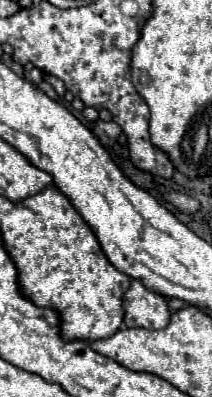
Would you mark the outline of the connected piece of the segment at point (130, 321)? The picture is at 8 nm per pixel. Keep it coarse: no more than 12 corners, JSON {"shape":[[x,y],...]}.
{"shape":[[133,280],[125,292],[129,328],[165,328],[167,298]]}

